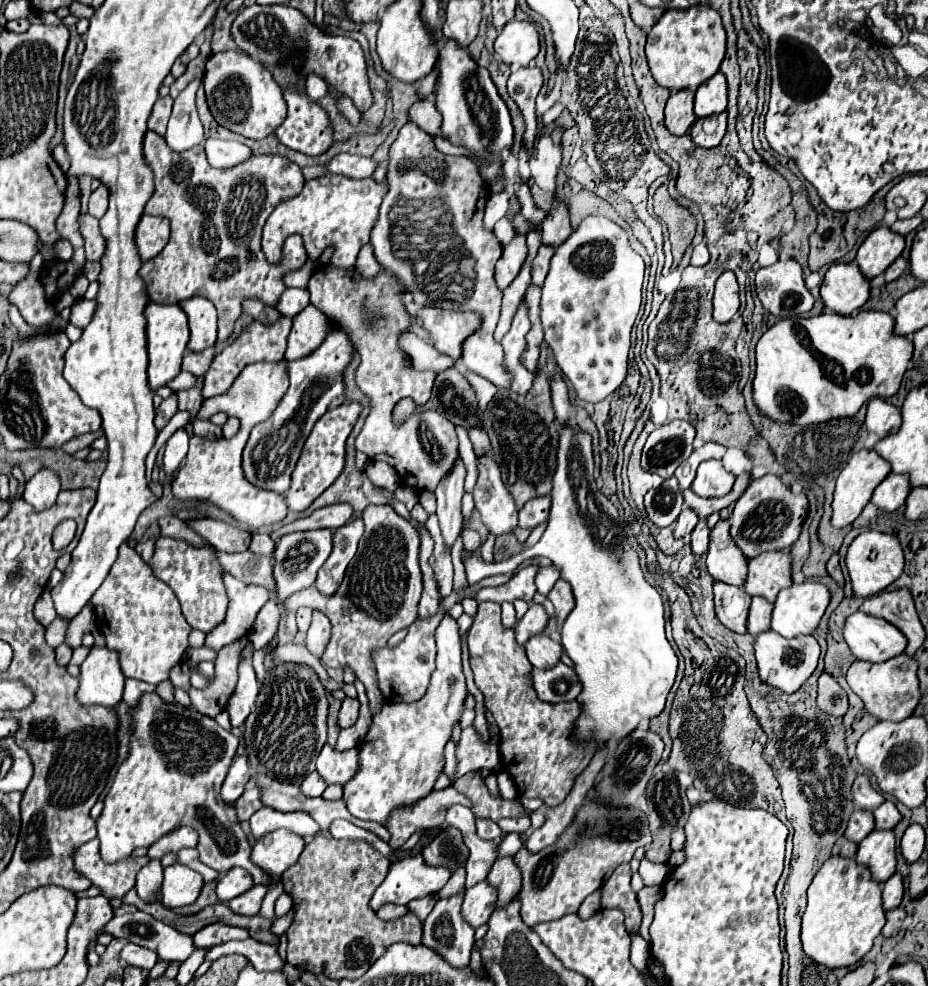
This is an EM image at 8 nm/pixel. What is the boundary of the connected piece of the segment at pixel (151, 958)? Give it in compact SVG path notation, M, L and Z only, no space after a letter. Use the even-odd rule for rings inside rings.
M127 943L127 947L121 951L121 961L127 965L133 965L133 967L141 967L141 969L153 969L155 963L159 961L159 955L145 947Z

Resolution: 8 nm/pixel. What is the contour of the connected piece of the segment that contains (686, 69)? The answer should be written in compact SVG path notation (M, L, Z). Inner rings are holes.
M695 5L691 9L667 9L659 23L647 35L647 61L653 79L661 85L675 91L697 87L713 77L719 71L719 65L725 57L725 29L721 15L709 5Z

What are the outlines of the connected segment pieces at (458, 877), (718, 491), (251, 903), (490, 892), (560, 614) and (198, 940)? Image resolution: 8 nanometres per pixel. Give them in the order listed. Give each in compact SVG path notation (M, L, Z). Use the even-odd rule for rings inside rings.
M463 859L462 864L459 868L452 874L446 885L439 891L438 895L440 898L451 897L451 895L456 895L465 891L465 864L466 859Z
M707 459L699 465L697 477L695 477L691 489L699 497L723 497L731 491L733 483L735 483L735 475L725 471L721 461Z
M253 885L247 893L235 897L229 901L229 907L239 913L239 915L257 915L259 909L261 909L261 901L267 893L267 887L261 887L261 885Z
M481 881L465 891L461 913L465 921L477 929L489 921L491 913L495 911L495 903L497 903L497 889L487 881Z
M559 579L553 587L553 591L549 593L549 599L555 605L555 613L557 613L557 619L559 619L559 625L561 625L575 607L575 597L573 597L571 585L565 579Z
M211 923L193 935L193 943L197 947L211 947L211 945L221 945L231 939L247 939L247 937L249 937L247 929L231 927L223 923Z

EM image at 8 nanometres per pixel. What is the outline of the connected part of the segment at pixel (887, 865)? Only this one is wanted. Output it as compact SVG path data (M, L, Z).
M875 829L859 843L859 851L855 859L871 869L875 881L885 883L895 873L895 865L897 865L895 833L891 829L885 831Z

